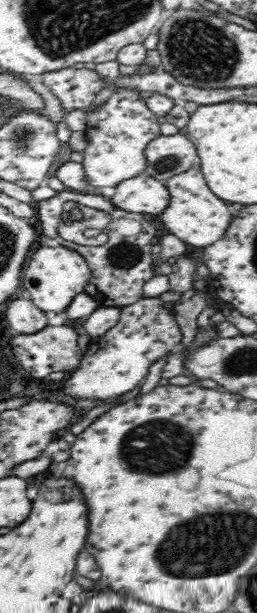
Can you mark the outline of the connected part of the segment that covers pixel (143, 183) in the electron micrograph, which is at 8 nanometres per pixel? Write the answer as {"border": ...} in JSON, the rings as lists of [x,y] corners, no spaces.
{"border":[[[145,173],[121,181],[110,199],[118,209],[133,214],[156,215],[162,213],[170,203],[168,188],[163,182]]]}

